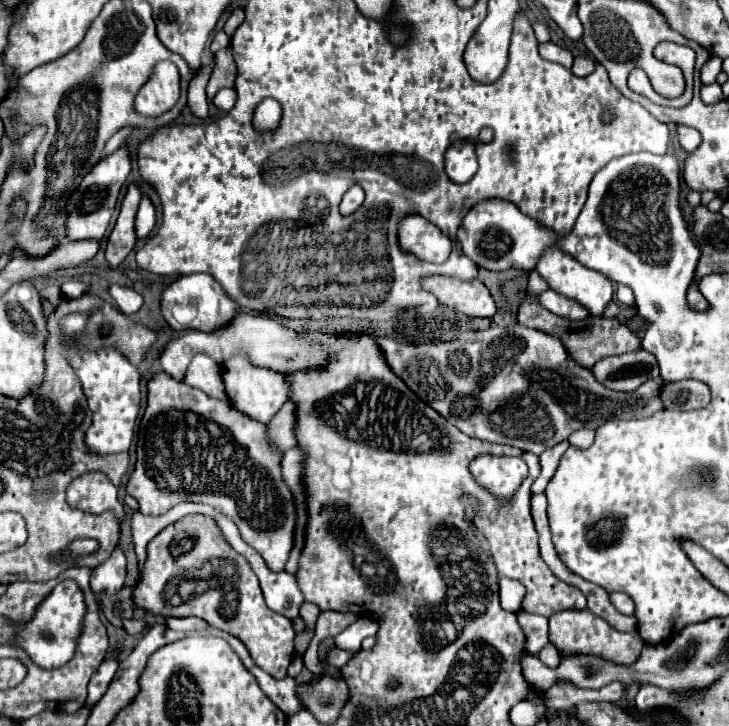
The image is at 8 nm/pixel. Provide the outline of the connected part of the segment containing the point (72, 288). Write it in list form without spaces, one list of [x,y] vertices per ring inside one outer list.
[[[69,281],[69,283],[63,283],[63,285],[61,285],[61,291],[63,291],[67,297],[77,299],[77,297],[81,297],[81,295],[87,293],[87,285],[85,285],[85,283],[79,283],[79,281]]]

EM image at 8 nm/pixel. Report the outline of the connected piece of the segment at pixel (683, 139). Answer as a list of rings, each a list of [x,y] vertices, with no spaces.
[[[679,125],[677,127],[677,135],[679,135],[679,143],[683,145],[683,149],[685,151],[695,151],[697,147],[699,147],[699,143],[701,143],[701,135],[699,135],[699,131],[697,129],[693,129],[693,127],[683,127],[683,125]]]

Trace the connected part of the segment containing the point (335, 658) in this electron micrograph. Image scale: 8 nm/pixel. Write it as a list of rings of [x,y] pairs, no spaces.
[[[333,649],[331,653],[329,653],[329,667],[337,667],[337,669],[341,669],[351,657],[353,657],[355,653],[353,651],[345,651],[345,649]]]

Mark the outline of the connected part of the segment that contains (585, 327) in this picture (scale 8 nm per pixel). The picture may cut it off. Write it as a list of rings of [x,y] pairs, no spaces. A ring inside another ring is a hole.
[[[533,269],[529,273],[529,281],[535,281],[535,289],[533,291],[527,291],[527,297],[525,301],[519,305],[519,323],[525,325],[525,327],[533,327],[533,329],[539,329],[539,331],[545,331],[553,337],[559,337],[567,351],[571,353],[571,357],[583,365],[583,367],[593,367],[597,361],[601,361],[603,357],[611,357],[611,355],[621,355],[627,352],[632,352],[641,348],[641,343],[638,337],[628,329],[626,324],[620,322],[618,319],[607,318],[626,318],[630,319],[636,316],[635,308],[629,306],[626,309],[620,309],[614,301],[611,301],[605,308],[603,316],[605,317],[587,317],[583,321],[569,321],[565,317],[559,317],[559,315],[553,315],[551,311],[547,311],[545,307],[539,305],[537,301],[537,291],[547,291],[549,285],[545,285],[545,279],[541,279],[541,275]]]

